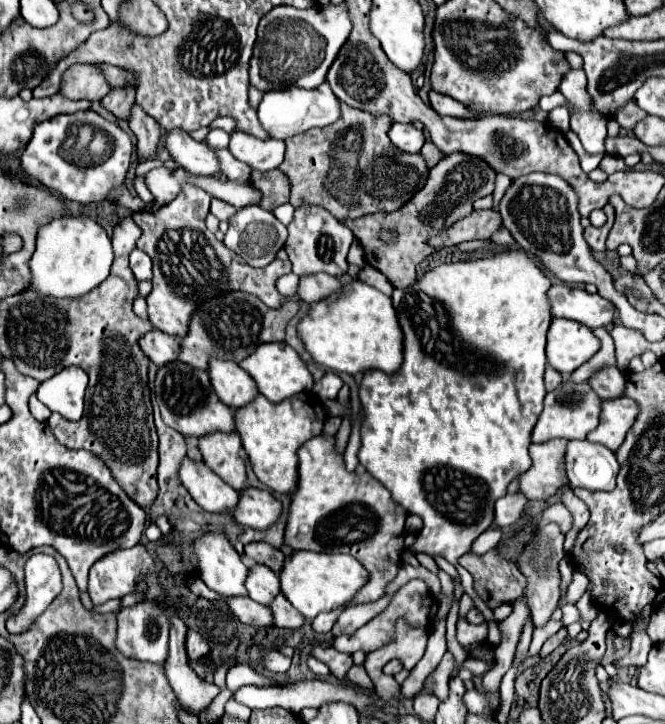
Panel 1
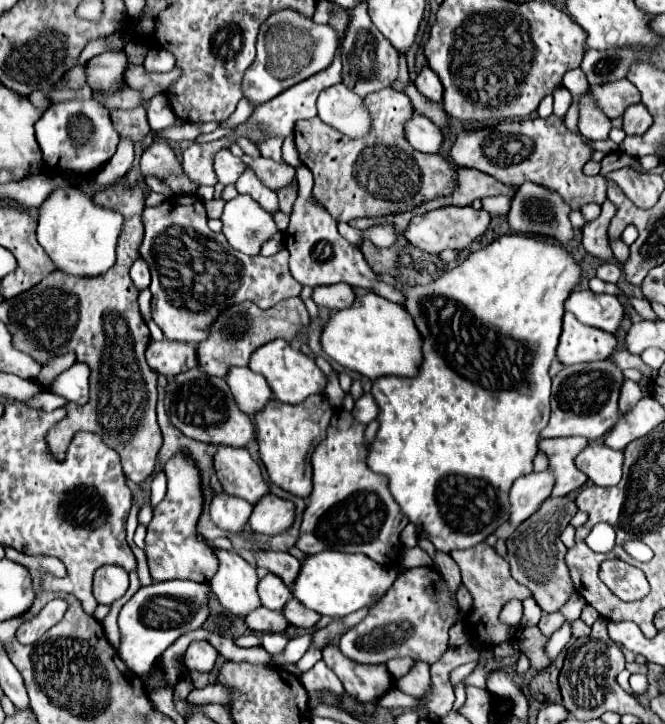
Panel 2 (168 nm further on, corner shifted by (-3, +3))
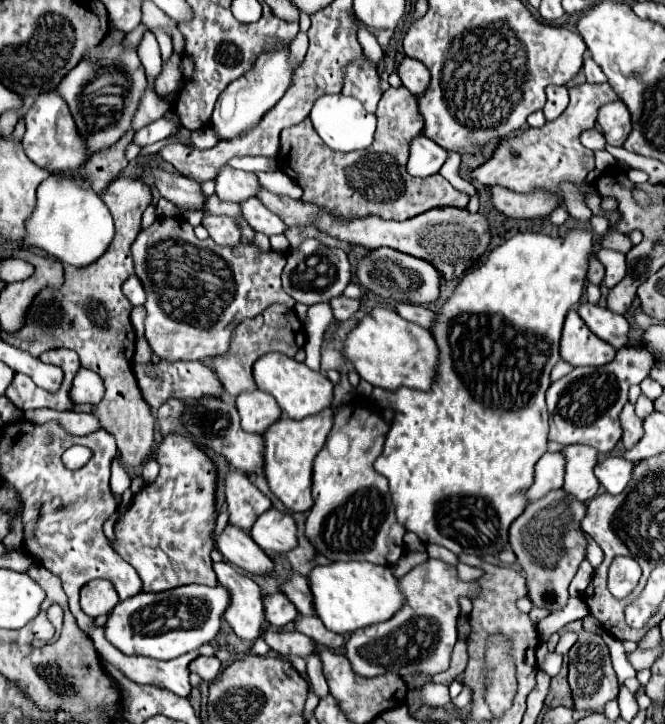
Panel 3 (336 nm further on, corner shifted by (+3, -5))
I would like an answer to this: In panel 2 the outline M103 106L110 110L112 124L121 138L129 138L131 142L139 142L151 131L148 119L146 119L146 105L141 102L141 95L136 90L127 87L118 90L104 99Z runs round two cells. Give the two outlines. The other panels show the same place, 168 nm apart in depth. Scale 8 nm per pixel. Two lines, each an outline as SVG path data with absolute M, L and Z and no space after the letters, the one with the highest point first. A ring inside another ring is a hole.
M123 88L111 94L107 99L104 99L103 106L108 110L119 109L132 109L141 104L141 95L132 90L131 88Z
M141 103L132 109L116 108L111 110L110 118L121 138L139 142L151 131L146 114L146 105Z

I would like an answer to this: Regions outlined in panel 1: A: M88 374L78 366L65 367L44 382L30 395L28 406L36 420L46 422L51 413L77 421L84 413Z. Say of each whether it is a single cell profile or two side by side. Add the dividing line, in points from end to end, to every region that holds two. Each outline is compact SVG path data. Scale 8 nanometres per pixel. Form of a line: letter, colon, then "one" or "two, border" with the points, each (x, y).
A: two, border (36, 393), (36, 397), (52, 412)

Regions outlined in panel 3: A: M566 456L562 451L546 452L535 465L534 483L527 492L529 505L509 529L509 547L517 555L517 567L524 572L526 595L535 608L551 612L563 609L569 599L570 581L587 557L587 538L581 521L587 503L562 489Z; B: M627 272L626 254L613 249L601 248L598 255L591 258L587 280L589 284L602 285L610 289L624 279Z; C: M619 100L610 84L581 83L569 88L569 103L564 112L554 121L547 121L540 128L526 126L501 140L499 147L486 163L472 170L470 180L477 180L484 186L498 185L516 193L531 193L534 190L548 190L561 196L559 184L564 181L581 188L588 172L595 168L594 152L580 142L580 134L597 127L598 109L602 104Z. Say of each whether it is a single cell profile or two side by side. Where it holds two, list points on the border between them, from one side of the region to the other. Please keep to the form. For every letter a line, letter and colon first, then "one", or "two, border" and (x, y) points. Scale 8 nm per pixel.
A: two, border (561, 488), (553, 488), (540, 498), (529, 502)
B: two, border (598, 255), (597, 257), (604, 268), (603, 284)
C: one

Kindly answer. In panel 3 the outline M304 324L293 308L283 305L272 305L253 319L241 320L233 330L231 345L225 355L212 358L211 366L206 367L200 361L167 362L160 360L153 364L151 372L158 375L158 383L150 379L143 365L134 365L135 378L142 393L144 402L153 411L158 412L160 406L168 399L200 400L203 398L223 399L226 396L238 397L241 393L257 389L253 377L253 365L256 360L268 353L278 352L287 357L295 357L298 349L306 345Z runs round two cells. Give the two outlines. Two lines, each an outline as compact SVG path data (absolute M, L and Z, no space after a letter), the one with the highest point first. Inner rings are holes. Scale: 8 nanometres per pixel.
M272 305L253 319L241 320L233 330L231 345L225 355L212 358L211 370L214 370L226 396L238 397L241 393L257 389L253 377L253 365L256 360L268 353L278 352L287 357L295 357L298 349L306 345L304 324L293 308L283 305Z
M160 360L158 363L153 364L151 372L153 371L158 375L158 383L154 383L154 379L150 379L146 375L146 373L149 373L147 368L144 368L141 364L134 365L138 388L140 388L144 402L147 403L153 413L158 412L160 406L171 398L189 401L203 398L223 399L226 397L226 391L215 371L211 370L211 366L206 367L200 361L167 362Z

